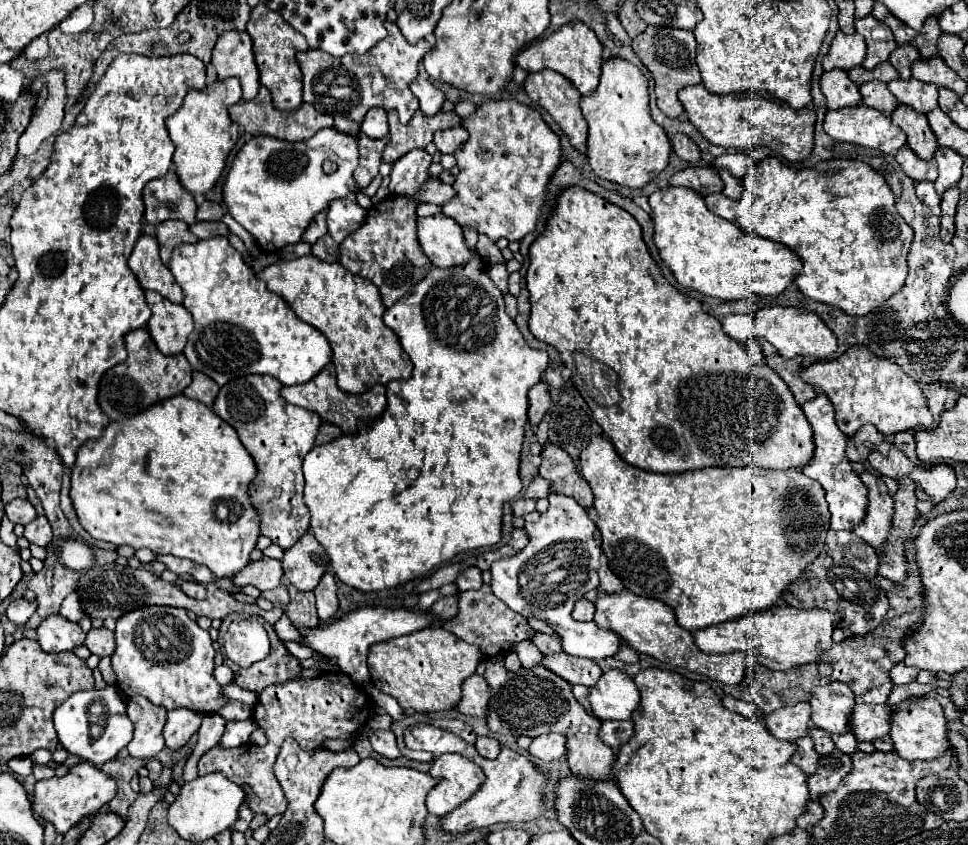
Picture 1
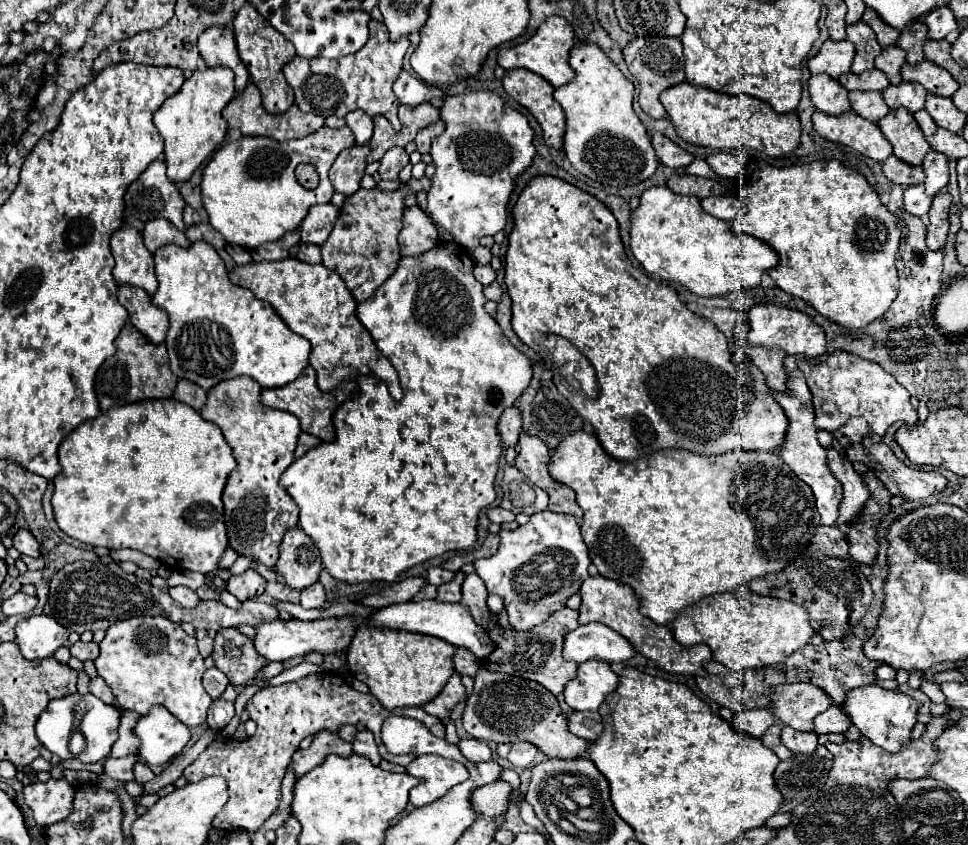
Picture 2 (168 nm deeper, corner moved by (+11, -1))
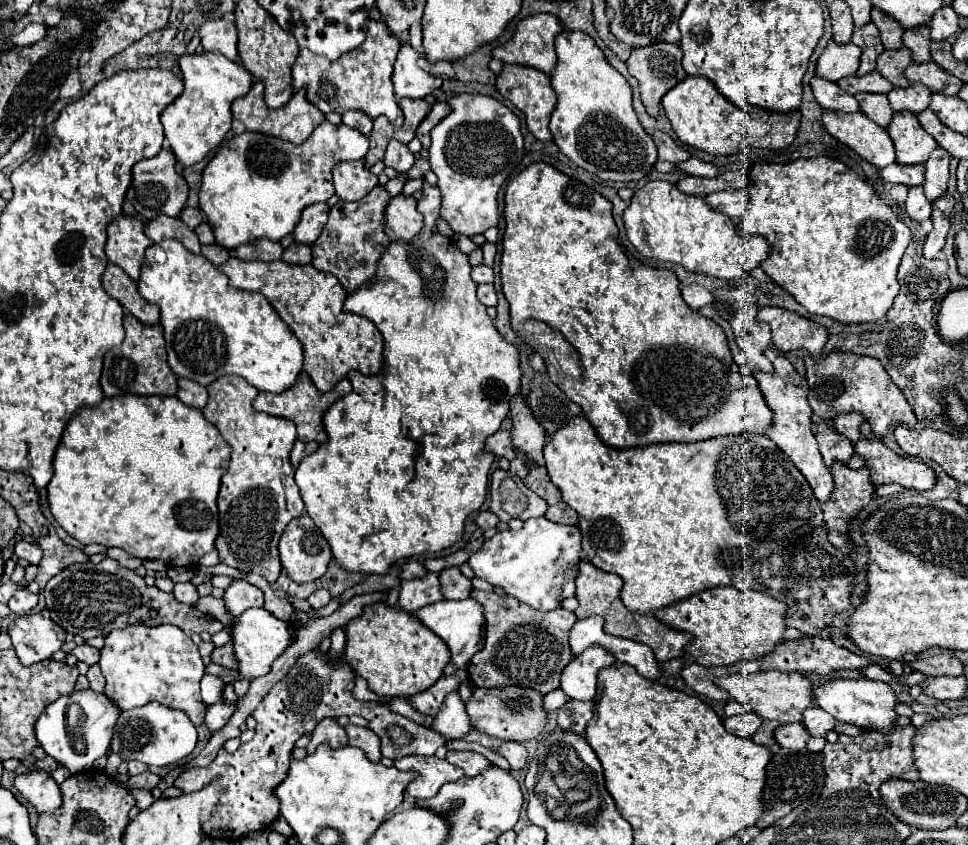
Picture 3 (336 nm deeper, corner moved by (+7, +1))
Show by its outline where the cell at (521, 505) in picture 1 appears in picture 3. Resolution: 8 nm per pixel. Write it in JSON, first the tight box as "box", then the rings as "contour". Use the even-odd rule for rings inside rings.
{"box":[474,512,500,530],"contour":[[[480,512],[478,516],[476,516],[476,520],[474,520],[474,524],[478,526],[478,528],[482,528],[482,530],[488,530],[488,528],[496,528],[496,524],[498,524],[500,520],[498,520],[498,516],[494,516],[492,512]]]}

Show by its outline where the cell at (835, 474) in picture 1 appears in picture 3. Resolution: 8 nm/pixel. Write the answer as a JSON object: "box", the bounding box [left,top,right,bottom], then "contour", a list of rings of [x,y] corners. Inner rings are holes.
{"box":[754,348,834,502],"contour":[[[766,348],[764,354],[772,362],[772,366],[774,366],[772,374],[762,372],[762,370],[754,370],[754,378],[758,380],[758,388],[764,394],[764,400],[768,404],[768,408],[772,408],[772,412],[774,412],[772,424],[764,432],[764,436],[768,436],[776,446],[780,446],[780,450],[796,464],[796,468],[804,474],[804,478],[812,486],[814,496],[820,502],[828,502],[830,492],[834,490],[834,480],[830,476],[830,470],[822,462],[816,438],[814,438],[812,428],[810,428],[810,424],[812,424],[812,408],[810,408],[808,398],[806,398],[808,396],[806,378],[802,378],[794,370],[794,366],[784,356],[780,356],[774,348]]]}

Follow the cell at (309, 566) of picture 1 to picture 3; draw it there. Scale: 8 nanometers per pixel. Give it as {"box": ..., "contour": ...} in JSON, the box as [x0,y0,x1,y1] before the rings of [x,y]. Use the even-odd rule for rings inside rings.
{"box":[280,514,332,582],"contour":[[[308,514],[294,518],[280,538],[280,560],[294,582],[314,582],[332,560],[330,544]]]}

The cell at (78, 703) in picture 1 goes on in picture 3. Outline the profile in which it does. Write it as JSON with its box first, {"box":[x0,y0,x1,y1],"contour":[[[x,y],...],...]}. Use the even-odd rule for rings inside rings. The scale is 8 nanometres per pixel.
{"box":[34,690,120,774],"contour":[[[76,690],[68,696],[58,698],[40,714],[40,718],[34,726],[36,740],[48,756],[52,756],[58,764],[66,766],[72,774],[90,770],[94,760],[102,758],[110,748],[110,740],[112,740],[112,732],[114,732],[118,712],[120,710],[116,708],[116,704],[112,704],[112,700],[108,700],[104,694],[98,694],[94,690],[80,690],[80,692]],[[68,704],[78,704],[86,716],[84,724],[80,726],[80,730],[76,734],[68,734],[68,730],[66,730],[66,708],[68,708]]]}

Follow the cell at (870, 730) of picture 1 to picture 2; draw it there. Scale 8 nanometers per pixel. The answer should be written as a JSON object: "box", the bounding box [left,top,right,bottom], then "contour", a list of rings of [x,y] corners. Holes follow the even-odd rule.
{"box":[814,706,852,734],"contour":[[[830,706],[826,712],[818,714],[818,718],[814,720],[814,728],[816,734],[828,734],[828,732],[846,732],[852,726],[852,722],[848,722],[848,714],[844,714],[844,710],[840,710],[840,706]]]}

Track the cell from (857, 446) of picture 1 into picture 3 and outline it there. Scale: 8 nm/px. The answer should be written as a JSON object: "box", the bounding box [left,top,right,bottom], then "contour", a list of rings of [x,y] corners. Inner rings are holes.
{"box":[834,412,864,444],"contour":[[[848,412],[848,414],[840,414],[838,418],[834,418],[834,426],[838,428],[840,434],[844,434],[850,442],[856,444],[856,440],[860,438],[860,424],[864,422],[864,416],[856,414],[856,412]]]}

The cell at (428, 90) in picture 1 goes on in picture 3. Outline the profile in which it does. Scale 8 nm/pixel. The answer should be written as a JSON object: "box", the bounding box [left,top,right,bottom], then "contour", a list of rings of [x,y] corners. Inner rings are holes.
{"box":[392,44,442,98],"contour":[[[410,44],[400,46],[392,82],[398,98],[426,98],[442,86],[442,78],[436,78],[418,66],[418,52]]]}

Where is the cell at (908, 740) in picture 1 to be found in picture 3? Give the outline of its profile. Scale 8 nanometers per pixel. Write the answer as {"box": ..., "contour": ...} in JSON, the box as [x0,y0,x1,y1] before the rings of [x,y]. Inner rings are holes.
{"box":[812,678,896,732],"contour":[[[838,678],[838,680],[830,680],[822,686],[814,686],[812,698],[818,708],[826,710],[840,722],[848,722],[848,724],[854,724],[854,726],[866,728],[866,730],[876,728],[878,732],[894,730],[896,696],[886,682],[876,682],[876,680],[868,680],[868,678],[858,678],[858,680]]]}

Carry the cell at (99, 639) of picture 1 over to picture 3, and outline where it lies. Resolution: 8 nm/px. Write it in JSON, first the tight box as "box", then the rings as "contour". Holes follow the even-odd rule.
{"box":[72,644,98,666],"contour":[[[88,644],[76,646],[76,648],[72,650],[72,654],[74,654],[74,656],[76,656],[80,662],[86,662],[88,666],[98,662],[98,650],[96,650],[96,648],[92,648],[92,646],[88,646]]]}

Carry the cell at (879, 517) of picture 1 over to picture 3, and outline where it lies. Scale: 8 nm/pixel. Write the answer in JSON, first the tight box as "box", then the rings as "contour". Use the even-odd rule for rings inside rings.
{"box":[816,422,854,466],"contour":[[[828,422],[818,424],[816,440],[818,440],[818,448],[820,448],[820,454],[826,466],[832,466],[832,462],[836,460],[846,464],[850,456],[854,454],[854,444],[840,432],[836,432],[836,428]]]}

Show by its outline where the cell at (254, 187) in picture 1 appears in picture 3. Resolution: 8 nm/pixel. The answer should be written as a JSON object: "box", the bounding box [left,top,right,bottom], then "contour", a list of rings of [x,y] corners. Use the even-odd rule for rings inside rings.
{"box":[200,122,368,250],"contour":[[[322,122],[304,144],[292,144],[282,138],[258,132],[244,132],[240,136],[234,136],[222,148],[218,148],[218,152],[202,172],[200,210],[208,218],[216,244],[230,250],[240,244],[254,242],[258,238],[278,242],[280,238],[284,238],[294,230],[294,226],[300,220],[300,212],[306,206],[314,202],[326,202],[334,194],[332,168],[346,160],[364,158],[366,152],[368,152],[368,138],[364,134],[344,124],[330,124],[330,122]]]}

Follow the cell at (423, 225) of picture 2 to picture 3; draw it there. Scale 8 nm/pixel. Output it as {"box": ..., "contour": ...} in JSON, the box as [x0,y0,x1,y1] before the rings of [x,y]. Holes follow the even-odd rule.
{"box":[384,194,422,240],"contour":[[[398,194],[390,198],[388,208],[384,210],[386,224],[384,232],[388,232],[390,240],[412,240],[422,230],[422,216],[416,210],[416,200],[412,196]]]}

